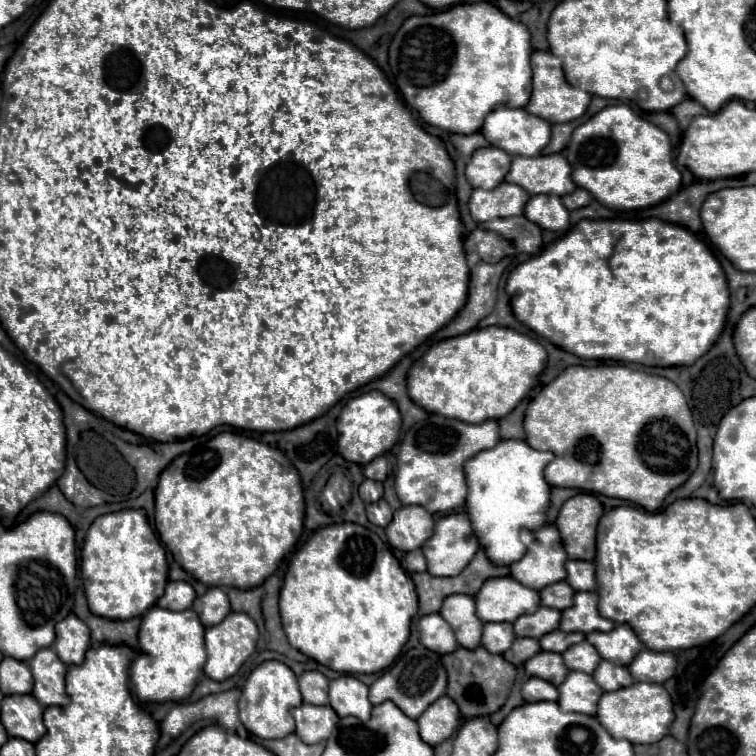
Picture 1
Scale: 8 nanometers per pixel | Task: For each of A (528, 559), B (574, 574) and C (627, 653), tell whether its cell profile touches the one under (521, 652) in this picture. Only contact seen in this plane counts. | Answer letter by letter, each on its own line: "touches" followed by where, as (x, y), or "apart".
A: apart
B: apart
C: apart

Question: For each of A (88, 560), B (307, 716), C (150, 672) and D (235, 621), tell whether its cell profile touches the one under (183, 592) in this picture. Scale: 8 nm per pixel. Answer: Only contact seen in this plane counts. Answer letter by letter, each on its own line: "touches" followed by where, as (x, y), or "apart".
A: touches (163, 592)
B: apart
C: touches (172, 609)
D: apart

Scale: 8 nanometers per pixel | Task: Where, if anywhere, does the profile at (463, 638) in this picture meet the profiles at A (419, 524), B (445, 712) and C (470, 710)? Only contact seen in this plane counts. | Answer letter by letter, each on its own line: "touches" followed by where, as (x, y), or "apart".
A: apart
B: apart
C: touches (467, 648)

